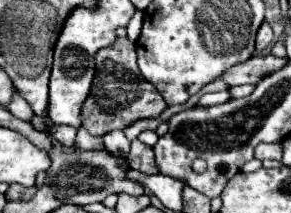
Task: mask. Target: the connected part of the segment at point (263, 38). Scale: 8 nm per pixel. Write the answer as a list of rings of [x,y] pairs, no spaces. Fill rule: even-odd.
[[[264,21],[258,29],[258,37],[256,37],[256,51],[262,53],[266,47],[270,47],[274,41],[274,33],[272,33],[272,27]]]

